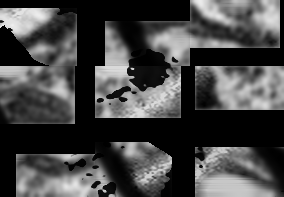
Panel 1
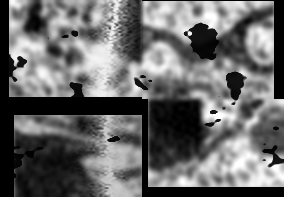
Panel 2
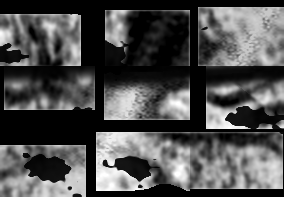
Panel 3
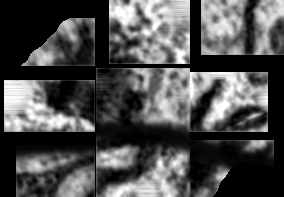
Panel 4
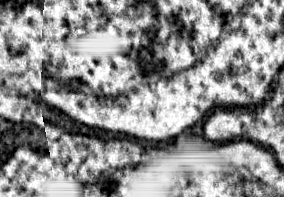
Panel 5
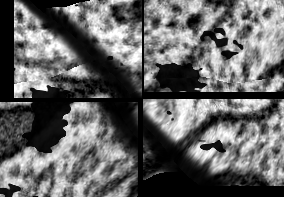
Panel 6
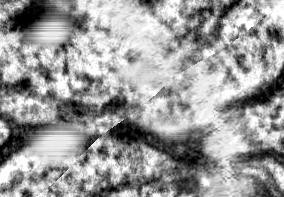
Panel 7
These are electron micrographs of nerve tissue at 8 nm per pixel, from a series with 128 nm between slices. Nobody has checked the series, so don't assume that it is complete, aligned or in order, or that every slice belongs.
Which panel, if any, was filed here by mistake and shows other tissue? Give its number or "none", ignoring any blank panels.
none

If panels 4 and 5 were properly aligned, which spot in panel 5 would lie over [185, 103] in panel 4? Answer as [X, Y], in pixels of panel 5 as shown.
[202, 98]

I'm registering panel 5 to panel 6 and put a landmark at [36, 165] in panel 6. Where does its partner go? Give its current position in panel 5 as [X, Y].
[12, 191]

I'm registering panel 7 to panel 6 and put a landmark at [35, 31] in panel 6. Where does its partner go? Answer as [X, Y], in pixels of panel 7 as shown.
[15, 61]

